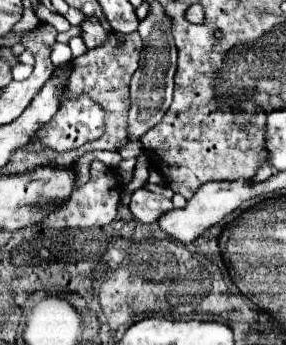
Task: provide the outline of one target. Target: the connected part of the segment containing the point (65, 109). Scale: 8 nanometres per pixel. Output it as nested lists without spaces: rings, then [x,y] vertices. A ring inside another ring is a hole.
[[[64,86],[56,116],[46,126],[42,126],[38,132],[34,132],[34,136],[30,138],[32,144],[40,144],[58,154],[80,148],[82,144],[98,140],[104,134],[104,110],[100,108],[100,104],[96,104],[88,94],[80,94],[76,100],[70,100],[66,94],[68,94],[68,88]]]

